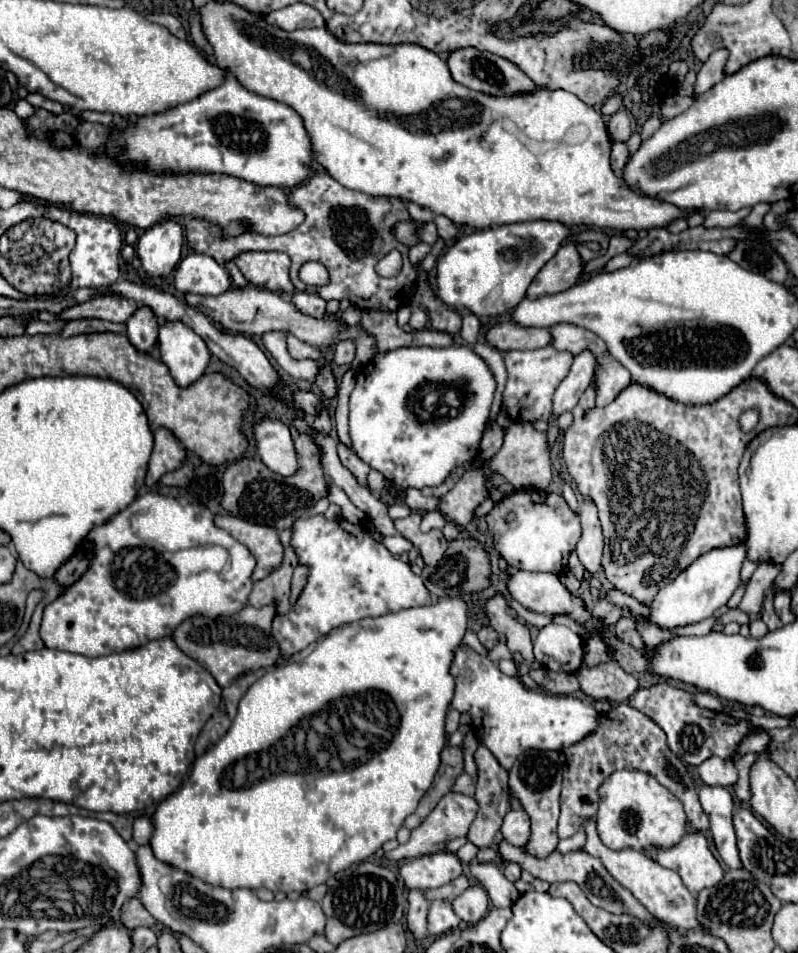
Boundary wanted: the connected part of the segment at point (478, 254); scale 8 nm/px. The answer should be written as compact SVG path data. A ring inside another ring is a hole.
M519 222L475 230L459 238L437 262L437 296L449 308L465 308L475 316L497 316L515 308L525 290L567 238L569 228L559 222Z

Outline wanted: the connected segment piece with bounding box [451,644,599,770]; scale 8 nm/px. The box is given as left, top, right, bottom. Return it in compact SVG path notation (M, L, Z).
M461 644L451 664L455 678L455 696L451 708L469 714L481 742L497 756L499 764L509 770L513 760L525 750L563 750L569 748L599 728L599 712L573 696L551 696L525 688L519 678L503 674L489 658L477 654L467 644Z

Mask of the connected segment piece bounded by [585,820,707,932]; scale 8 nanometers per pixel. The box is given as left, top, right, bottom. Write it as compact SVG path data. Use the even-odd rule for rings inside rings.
M589 820L589 824L585 826L585 834L587 834L587 844L585 844L585 852L591 856L601 858L601 862L605 864L607 872L621 882L657 920L667 922L679 930L701 930L707 932L707 928L697 920L697 898L695 894L691 894L683 882L681 876L677 876L677 872L669 870L669 868L661 868L659 864L653 864L653 860L649 860L649 856L645 856L641 850L611 850L607 848L599 834L597 828L593 824L593 820Z

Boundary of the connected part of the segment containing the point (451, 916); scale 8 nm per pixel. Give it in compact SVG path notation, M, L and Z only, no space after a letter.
M445 900L431 902L431 908L429 908L429 934L431 936L441 936L457 928L459 922L461 920L455 916L451 902L445 902Z

